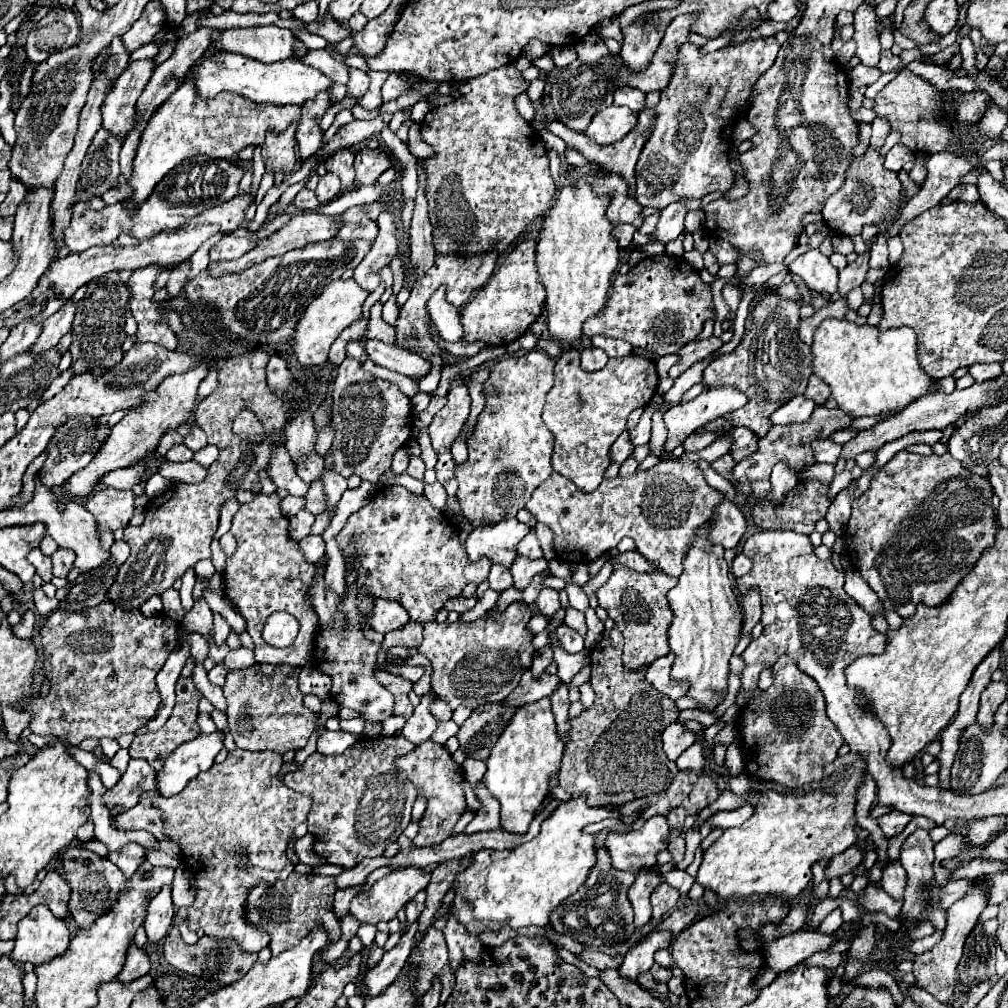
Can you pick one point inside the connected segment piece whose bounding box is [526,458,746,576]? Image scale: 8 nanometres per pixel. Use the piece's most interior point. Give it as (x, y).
(660, 508)

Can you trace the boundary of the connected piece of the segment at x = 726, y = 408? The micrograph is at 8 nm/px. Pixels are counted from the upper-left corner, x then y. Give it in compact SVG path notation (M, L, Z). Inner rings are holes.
M720 386L704 390L690 402L672 406L664 412L664 422L668 428L668 440L664 444L666 452L672 452L698 428L704 428L716 418L722 418L724 414L746 406L746 402L746 394L734 390L734 386Z

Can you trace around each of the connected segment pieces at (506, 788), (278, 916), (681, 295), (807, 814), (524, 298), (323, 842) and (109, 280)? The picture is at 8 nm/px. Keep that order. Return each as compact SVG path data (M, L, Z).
M548 698L520 706L514 712L486 760L488 770L484 774L486 788L500 802L502 830L514 834L524 834L528 830L536 810L548 794L548 778L560 768L562 752L564 742L556 734L556 722Z
M292 872L286 880L277 880L274 886L258 884L248 894L248 922L254 926L262 926L270 936L270 950L272 956L278 956L282 950L296 946L306 934L320 922L328 934L330 942L340 940L340 922L336 920L332 912L332 898L334 898L336 886L332 876L316 876L316 874L296 874Z
M662 254L644 258L624 276L616 274L610 284L606 310L588 318L582 332L588 338L598 334L622 338L634 348L666 356L676 354L682 346L692 342L702 332L708 318L716 320L710 286L702 282L700 274L684 258Z
M848 752L846 756L838 756L834 762L824 764L824 778L812 786L810 794L784 794L776 788L758 790L758 804L754 806L754 814L742 826L726 828L724 834L708 850L704 850L704 860L698 870L698 882L704 888L730 898L776 894L790 900L798 896L812 880L810 868L814 862L818 862L820 858L832 858L858 842L854 806L858 786L864 782L864 774L866 764L862 762L862 756Z
M522 240L510 254L504 256L502 264L498 264L488 284L482 286L482 290L478 290L460 312L464 326L462 342L506 346L518 340L528 330L528 326L542 313L546 300L546 292L537 272L535 254L536 242Z
M404 736L358 738L358 742L342 754L326 758L312 754L298 772L284 776L288 788L312 796L306 824L308 834L314 836L312 850L316 856L328 864L350 870L364 858L380 856L388 842L398 840L410 824L412 804L418 792L410 780L400 776L394 760L402 754L410 754L410 750L414 750L414 744Z
M118 272L104 274L102 278L88 282L86 296L78 302L76 318L72 324L72 336L74 342L70 346L72 352L72 368L74 374L82 372L94 372L104 374L108 368L112 368L118 360L122 360L122 344L126 340L124 322L126 322L126 304L128 304L128 290L124 282L120 280Z

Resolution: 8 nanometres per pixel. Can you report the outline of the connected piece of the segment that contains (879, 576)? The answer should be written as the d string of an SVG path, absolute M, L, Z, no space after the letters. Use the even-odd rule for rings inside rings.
M902 450L872 474L870 488L852 502L852 516L844 532L844 538L848 538L844 542L846 552L886 610L894 610L898 616L908 618L914 614L918 602L940 606L974 568L982 552L994 544L996 510L992 506L992 496L992 484L978 474L966 472L948 452L944 456L920 456ZM936 482L948 484L936 490Z

